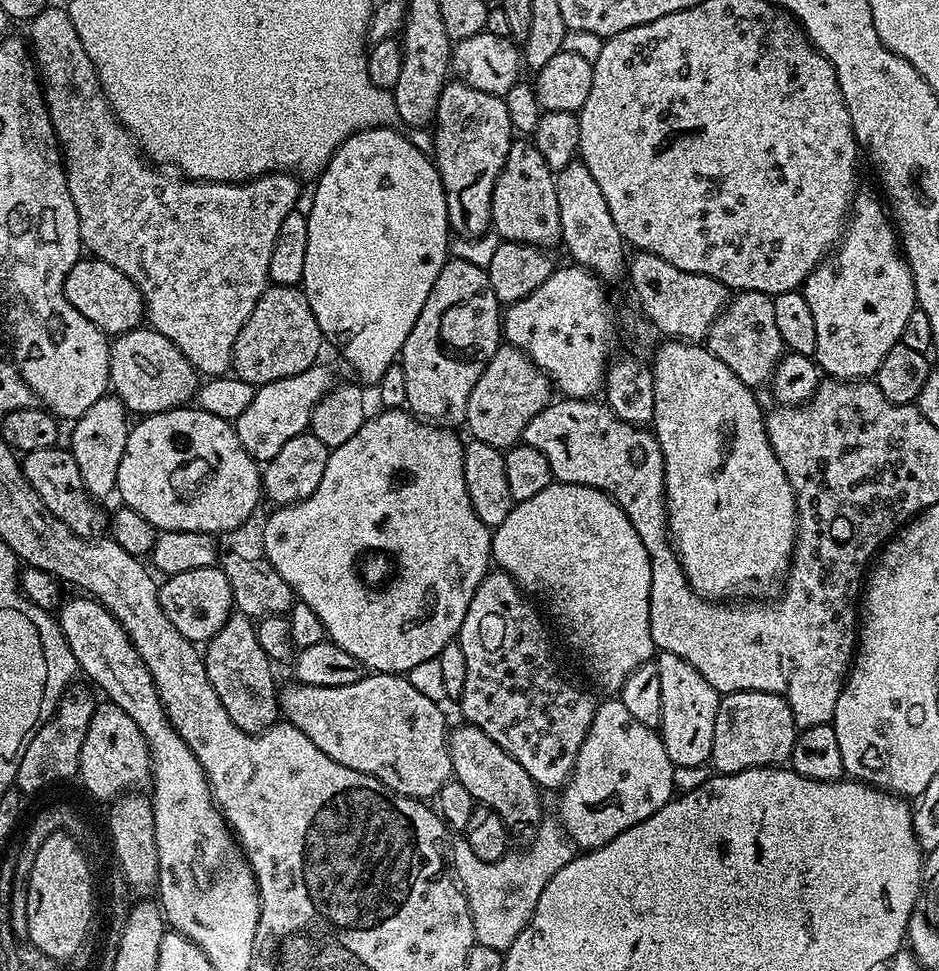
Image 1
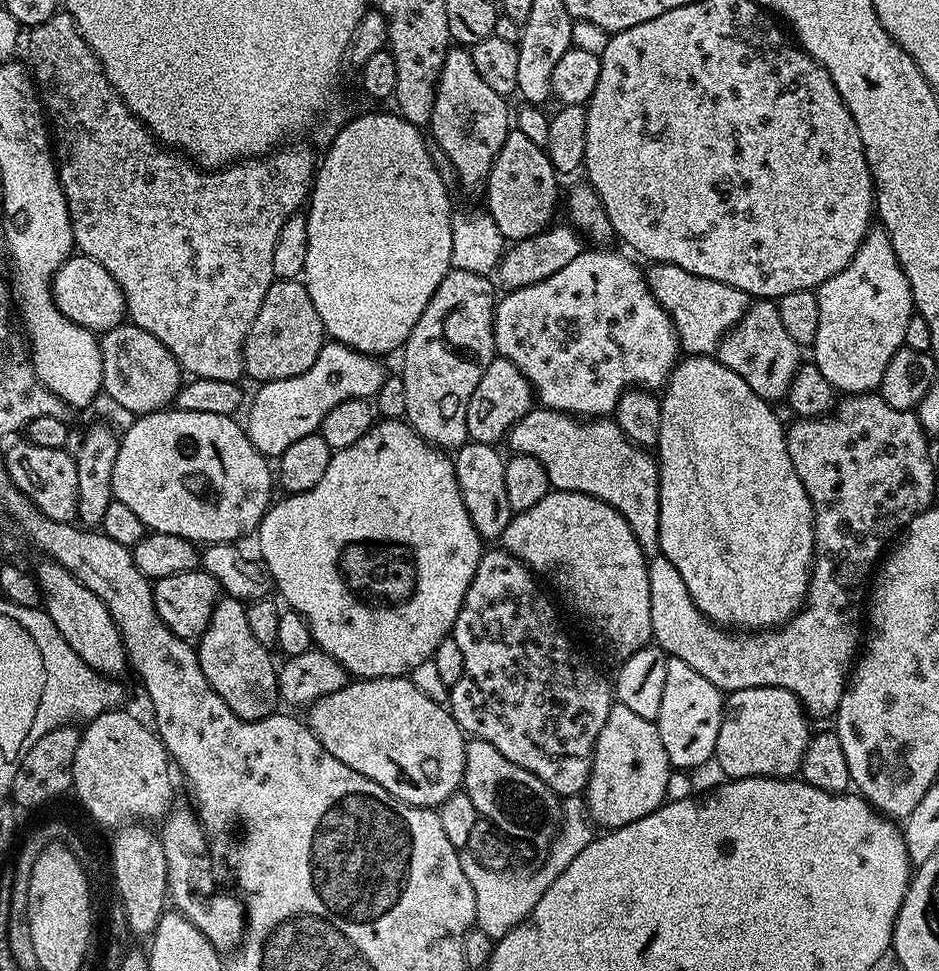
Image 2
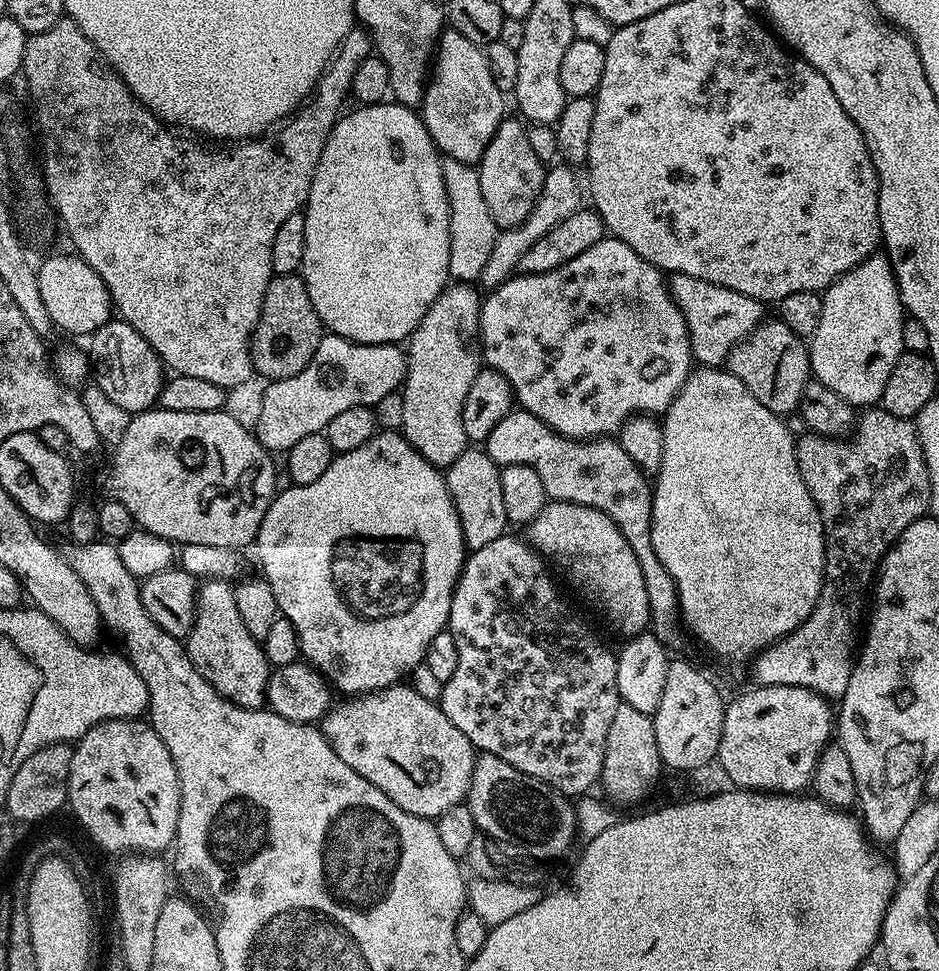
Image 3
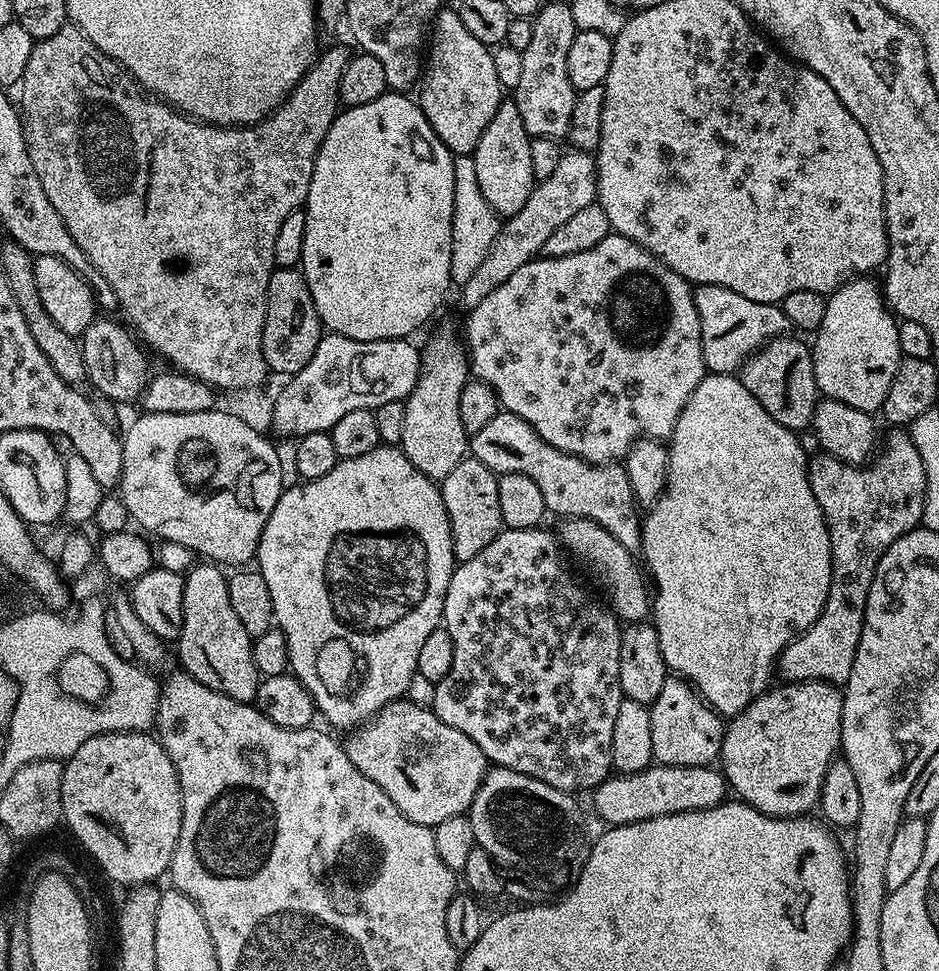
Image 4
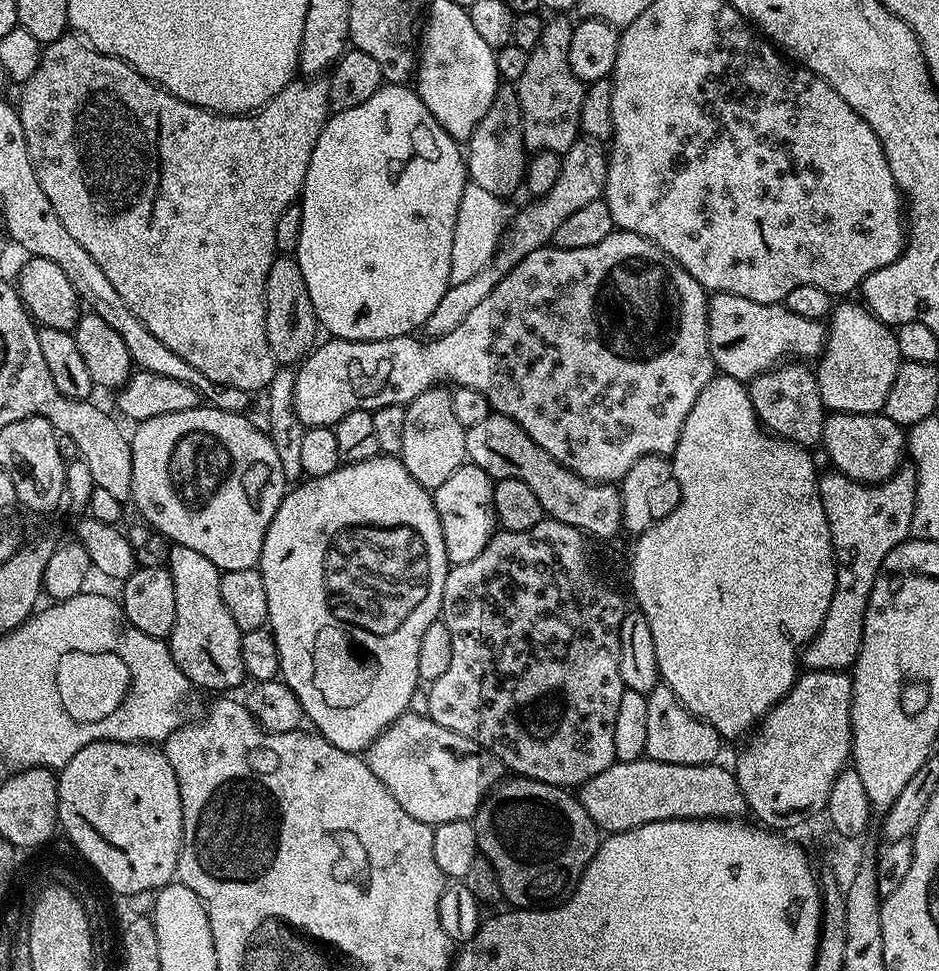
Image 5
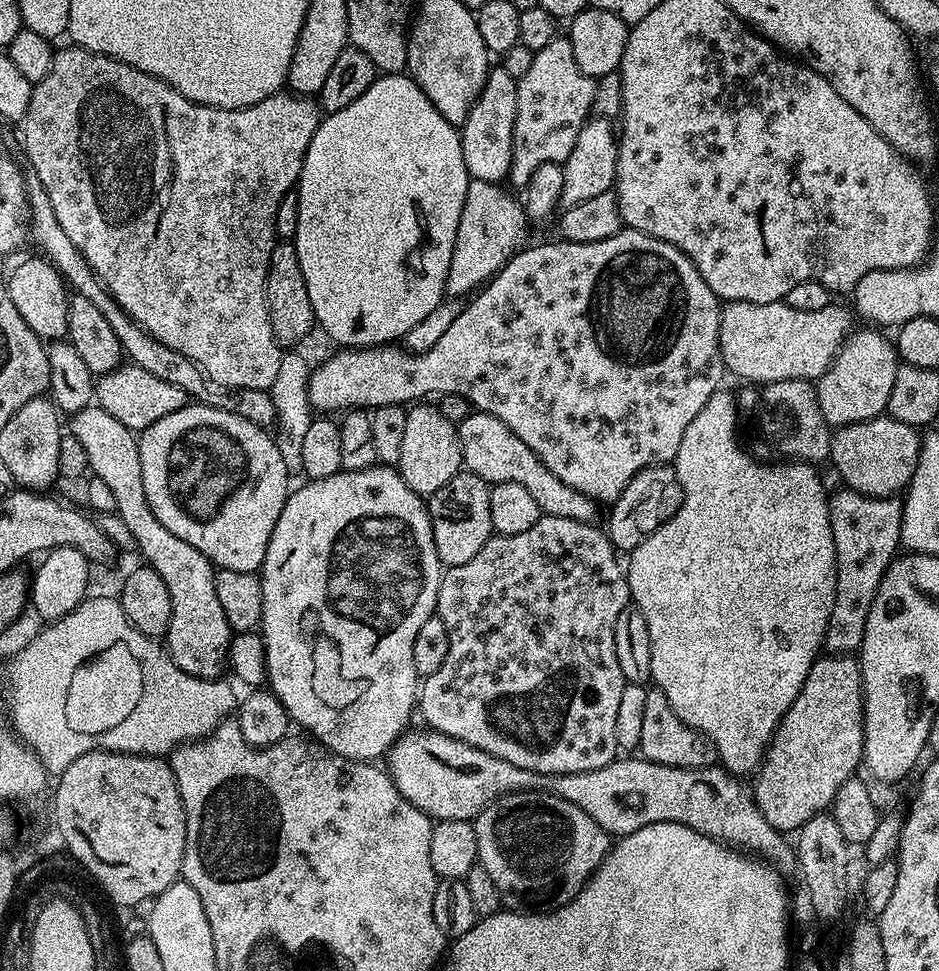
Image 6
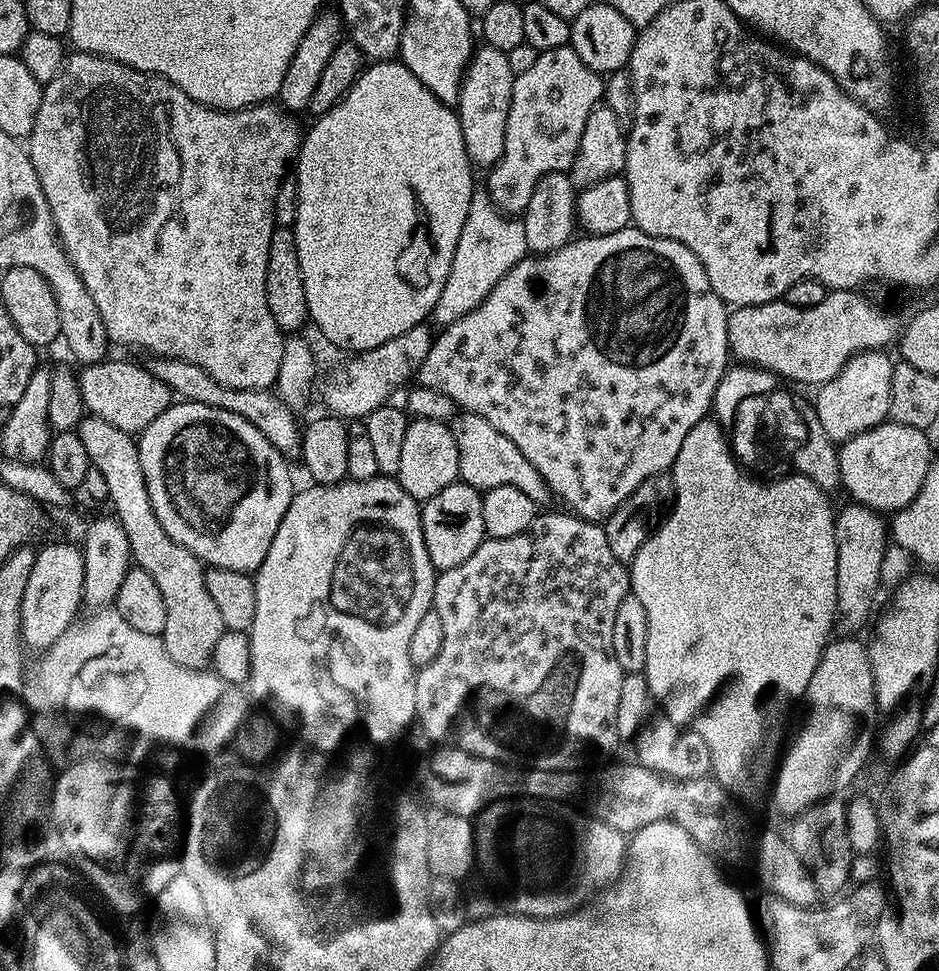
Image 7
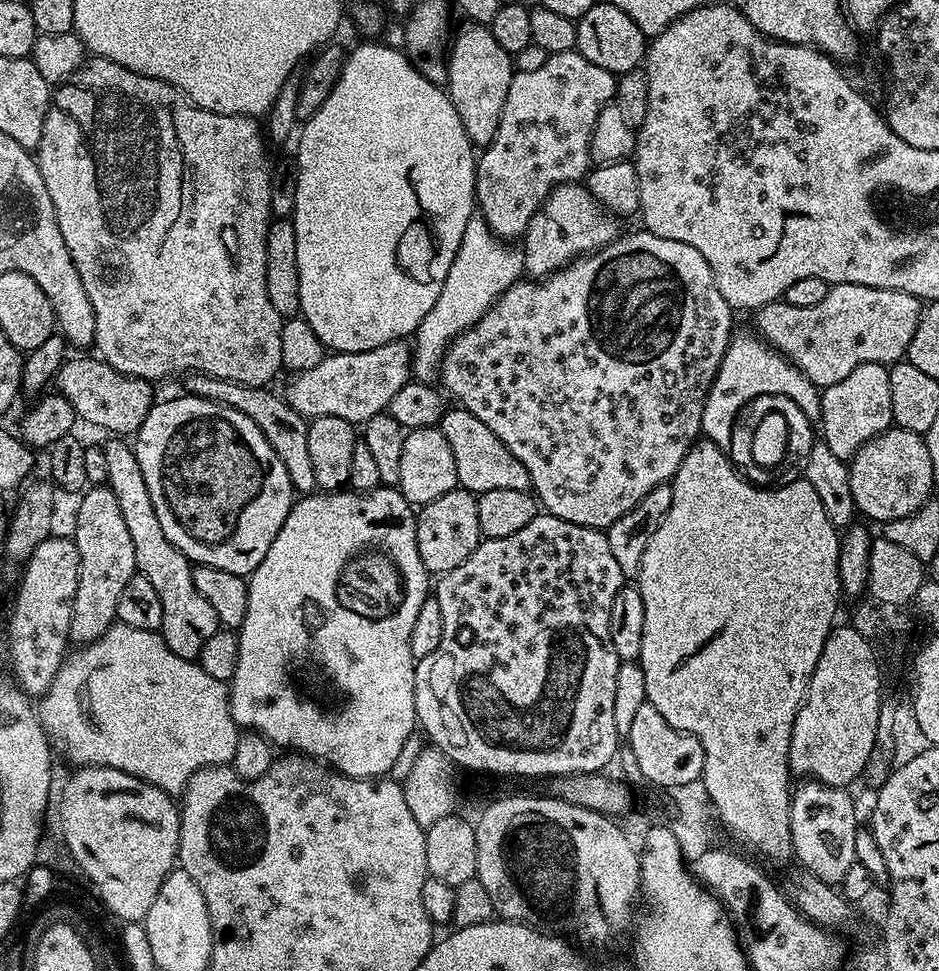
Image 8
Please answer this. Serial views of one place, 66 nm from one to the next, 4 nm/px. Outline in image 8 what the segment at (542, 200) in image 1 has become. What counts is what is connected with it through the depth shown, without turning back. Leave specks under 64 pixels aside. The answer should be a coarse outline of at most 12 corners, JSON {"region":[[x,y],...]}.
{"region":[[465,23],[446,52],[446,91],[487,146],[514,60],[491,27]]}

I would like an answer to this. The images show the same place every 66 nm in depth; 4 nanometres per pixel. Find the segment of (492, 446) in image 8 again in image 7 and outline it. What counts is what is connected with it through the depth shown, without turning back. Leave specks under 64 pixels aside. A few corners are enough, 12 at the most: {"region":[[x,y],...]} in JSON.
{"region":[[486,418],[451,422],[459,479],[481,490],[514,486],[538,506],[542,474]]}

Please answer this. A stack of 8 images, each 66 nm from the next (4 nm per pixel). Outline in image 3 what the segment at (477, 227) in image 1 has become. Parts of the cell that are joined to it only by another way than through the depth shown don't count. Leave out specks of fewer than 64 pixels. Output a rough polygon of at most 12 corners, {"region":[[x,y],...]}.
{"region":[[448,28],[420,107],[443,155],[479,163],[506,98],[479,45]]}

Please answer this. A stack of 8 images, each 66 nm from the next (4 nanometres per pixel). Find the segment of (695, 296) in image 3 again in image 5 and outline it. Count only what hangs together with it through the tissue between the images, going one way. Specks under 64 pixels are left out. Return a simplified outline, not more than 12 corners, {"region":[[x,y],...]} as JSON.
{"region":[[711,293],[717,373],[745,382],[815,361],[821,321],[783,302]]}

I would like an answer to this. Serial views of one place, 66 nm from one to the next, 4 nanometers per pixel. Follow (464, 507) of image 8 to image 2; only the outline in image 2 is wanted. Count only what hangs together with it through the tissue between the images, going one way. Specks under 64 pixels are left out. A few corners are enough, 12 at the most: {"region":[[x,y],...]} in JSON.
{"region":[[469,440],[452,461],[466,514],[484,542],[514,515],[505,457]]}

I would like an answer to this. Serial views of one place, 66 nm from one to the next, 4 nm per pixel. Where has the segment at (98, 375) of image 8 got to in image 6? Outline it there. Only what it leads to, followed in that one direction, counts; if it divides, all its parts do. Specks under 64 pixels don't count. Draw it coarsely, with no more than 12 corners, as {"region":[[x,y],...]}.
{"region":[[131,362],[95,381],[94,400],[137,434],[190,403]]}

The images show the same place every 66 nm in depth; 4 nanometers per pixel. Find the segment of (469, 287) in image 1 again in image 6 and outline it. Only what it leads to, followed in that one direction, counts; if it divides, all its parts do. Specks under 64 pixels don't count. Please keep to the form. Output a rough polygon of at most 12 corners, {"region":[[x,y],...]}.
{"region":[[432,402],[408,408],[398,471],[422,497],[462,471],[460,433]]}

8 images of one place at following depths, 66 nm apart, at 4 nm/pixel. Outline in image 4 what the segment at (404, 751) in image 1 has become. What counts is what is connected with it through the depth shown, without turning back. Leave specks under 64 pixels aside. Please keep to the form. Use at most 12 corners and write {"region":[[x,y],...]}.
{"region":[[401,698],[344,753],[410,822],[463,816],[490,761]]}

